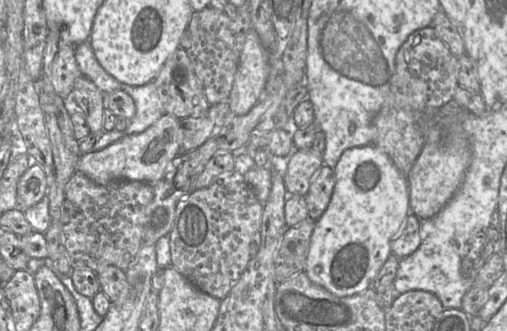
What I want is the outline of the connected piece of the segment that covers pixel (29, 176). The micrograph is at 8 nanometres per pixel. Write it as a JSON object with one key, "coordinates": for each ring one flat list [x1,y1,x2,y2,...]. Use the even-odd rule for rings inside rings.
{"coordinates":[[31,163,17,184,19,207,28,209,34,206,47,195,47,192,48,180,45,171,40,165]]}

